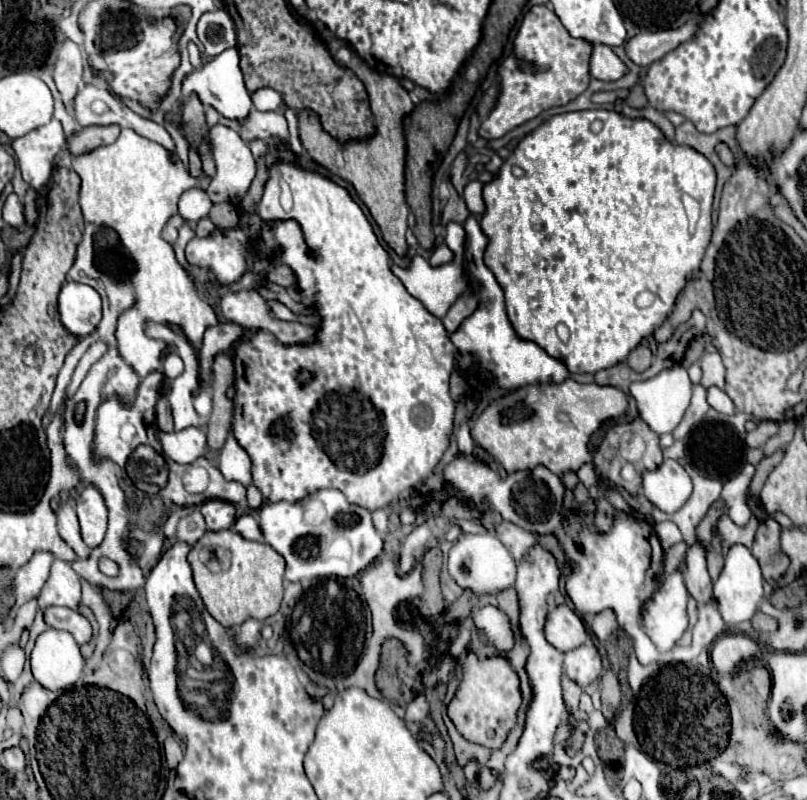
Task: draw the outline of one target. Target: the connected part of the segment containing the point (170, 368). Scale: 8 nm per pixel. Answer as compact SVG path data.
M170 352L170 354L166 354L164 356L164 368L162 368L162 372L164 372L164 376L166 378L176 378L176 376L180 376L182 374L182 370L184 370L184 362L182 362L182 358L178 356L178 354L174 354L174 352Z

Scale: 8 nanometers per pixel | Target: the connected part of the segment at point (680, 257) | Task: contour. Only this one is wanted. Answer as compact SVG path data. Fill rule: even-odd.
M604 108L564 112L564 114L554 114L550 120L542 122L536 130L526 134L518 142L514 152L504 160L500 170L494 174L494 180L484 184L482 196L486 210L480 218L480 228L488 238L484 262L490 268L490 272L496 276L496 280L500 282L506 294L506 312L518 336L542 346L548 356L558 358L562 364L568 366L572 374L576 372L596 374L598 370L606 370L608 366L616 366L618 362L624 362L630 350L634 350L642 338L650 336L656 330L656 326L660 326L666 320L666 316L674 310L678 292L682 292L688 278L694 278L696 270L700 270L700 262L712 234L714 188L716 188L716 170L710 164L710 160L690 146L668 142L666 136L660 132L660 128L646 118L628 118L620 112L604 110ZM596 120L601 120L601 130L598 134L590 130L590 125ZM514 166L524 168L524 176L516 178L512 174ZM644 290L652 290L654 294L658 294L658 302L650 308L638 308L634 304L636 296ZM558 322L564 322L568 326L568 344L560 342L556 336Z

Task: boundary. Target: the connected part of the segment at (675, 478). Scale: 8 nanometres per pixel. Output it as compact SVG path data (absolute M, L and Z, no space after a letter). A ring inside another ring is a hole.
M664 460L656 470L642 472L644 496L662 512L676 512L692 494L692 480L676 460Z

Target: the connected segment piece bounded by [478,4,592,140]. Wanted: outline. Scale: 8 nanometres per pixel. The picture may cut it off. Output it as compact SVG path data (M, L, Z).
M544 4L532 6L520 22L512 42L512 54L508 54L496 68L496 76L500 76L500 94L496 106L480 124L478 134L486 140L500 138L516 126L536 118L540 112L564 106L580 96L590 84L590 54L592 44L584 38L572 38L554 10Z

